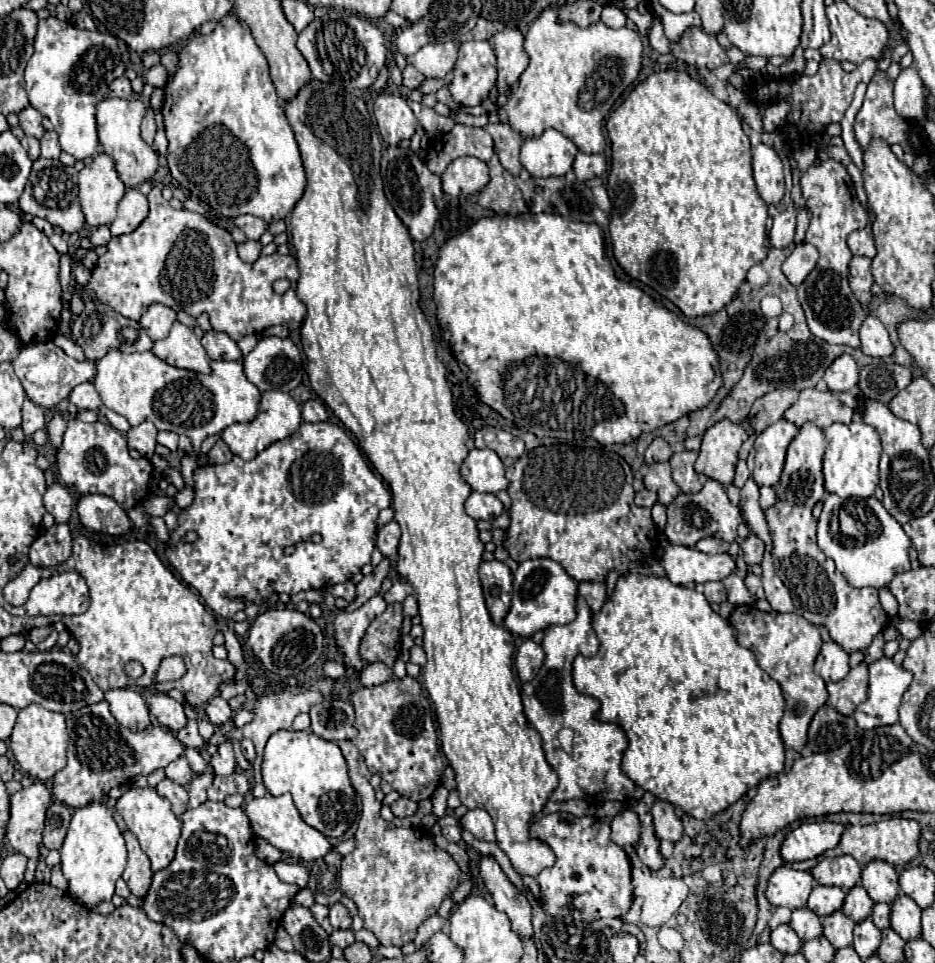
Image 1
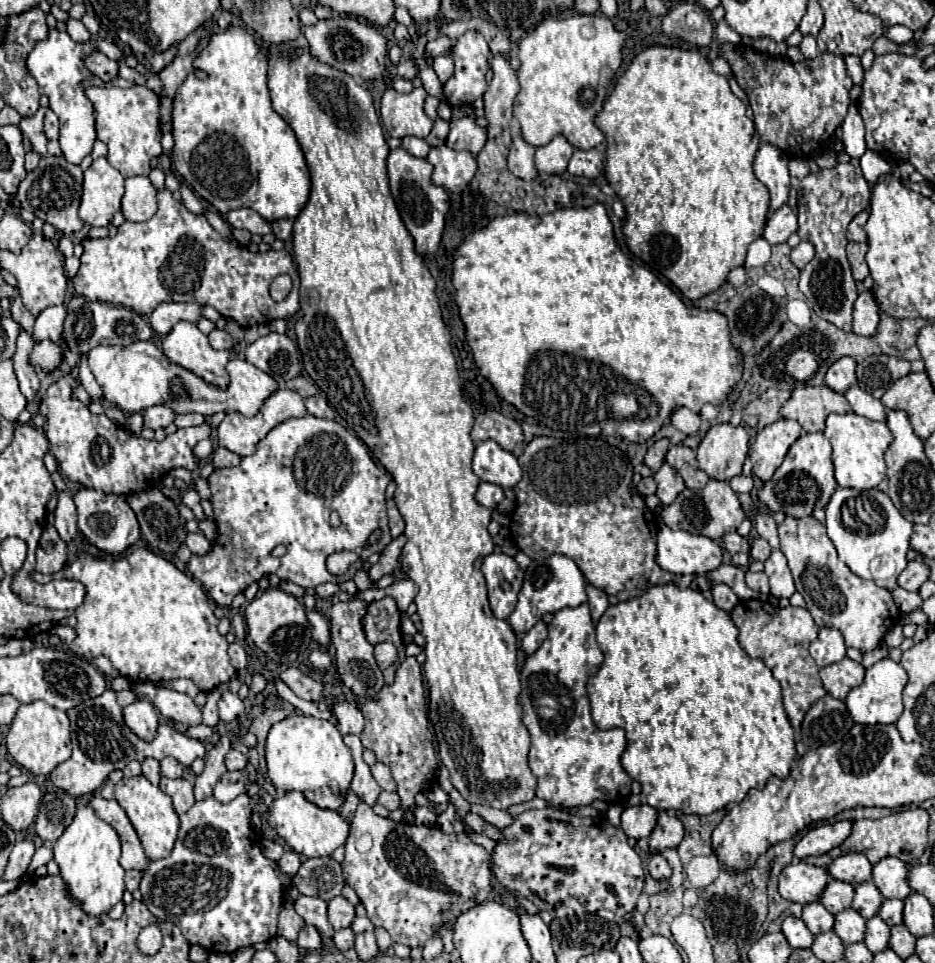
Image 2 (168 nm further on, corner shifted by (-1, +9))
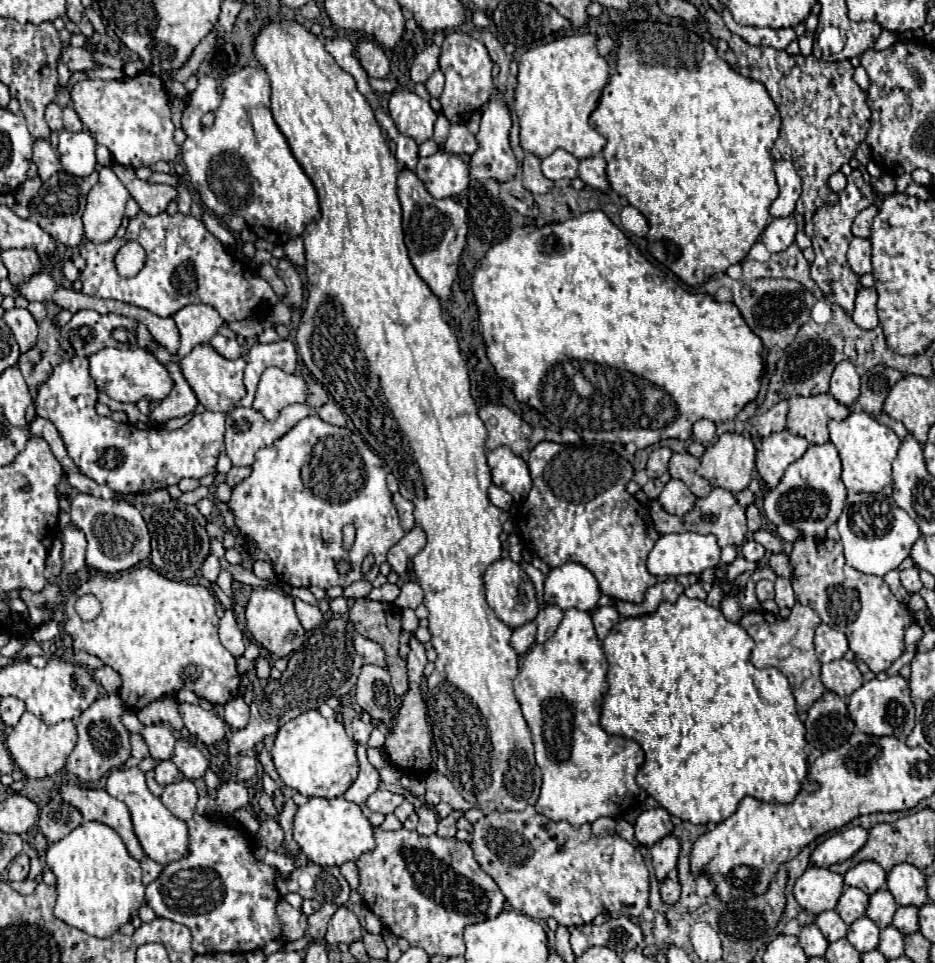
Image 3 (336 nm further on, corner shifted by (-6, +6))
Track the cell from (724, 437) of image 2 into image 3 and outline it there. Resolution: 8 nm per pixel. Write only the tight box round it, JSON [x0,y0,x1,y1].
[699,434,755,494]

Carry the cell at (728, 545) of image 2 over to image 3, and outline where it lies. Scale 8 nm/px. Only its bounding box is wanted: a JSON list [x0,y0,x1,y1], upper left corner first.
[741,540,765,562]

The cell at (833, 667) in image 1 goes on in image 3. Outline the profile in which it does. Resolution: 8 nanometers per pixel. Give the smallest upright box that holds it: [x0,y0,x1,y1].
[815,624,849,662]

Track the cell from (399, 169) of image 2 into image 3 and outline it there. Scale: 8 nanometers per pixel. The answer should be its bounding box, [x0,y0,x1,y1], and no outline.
[397,170,467,302]

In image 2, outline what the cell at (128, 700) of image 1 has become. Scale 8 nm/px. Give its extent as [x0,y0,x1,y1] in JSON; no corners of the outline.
[124,697,158,741]

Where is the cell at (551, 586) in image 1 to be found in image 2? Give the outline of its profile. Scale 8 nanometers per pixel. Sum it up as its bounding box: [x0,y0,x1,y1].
[508,555,588,633]

